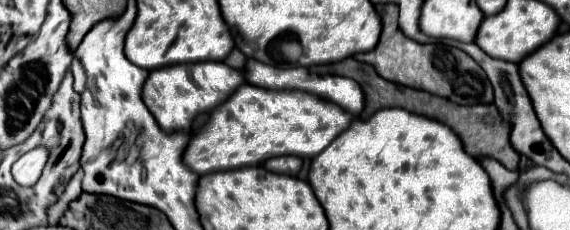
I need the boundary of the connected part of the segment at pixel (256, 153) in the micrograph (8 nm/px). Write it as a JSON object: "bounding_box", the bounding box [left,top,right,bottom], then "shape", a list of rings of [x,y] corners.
{"bounding_box":[185,86,353,176],"shape":[[[239,86],[227,104],[211,110],[209,120],[193,134],[185,148],[185,164],[199,176],[235,170],[243,166],[259,166],[269,158],[293,154],[313,158],[325,150],[349,124],[353,116],[333,102],[321,100],[301,90],[263,90],[257,86]]]}

